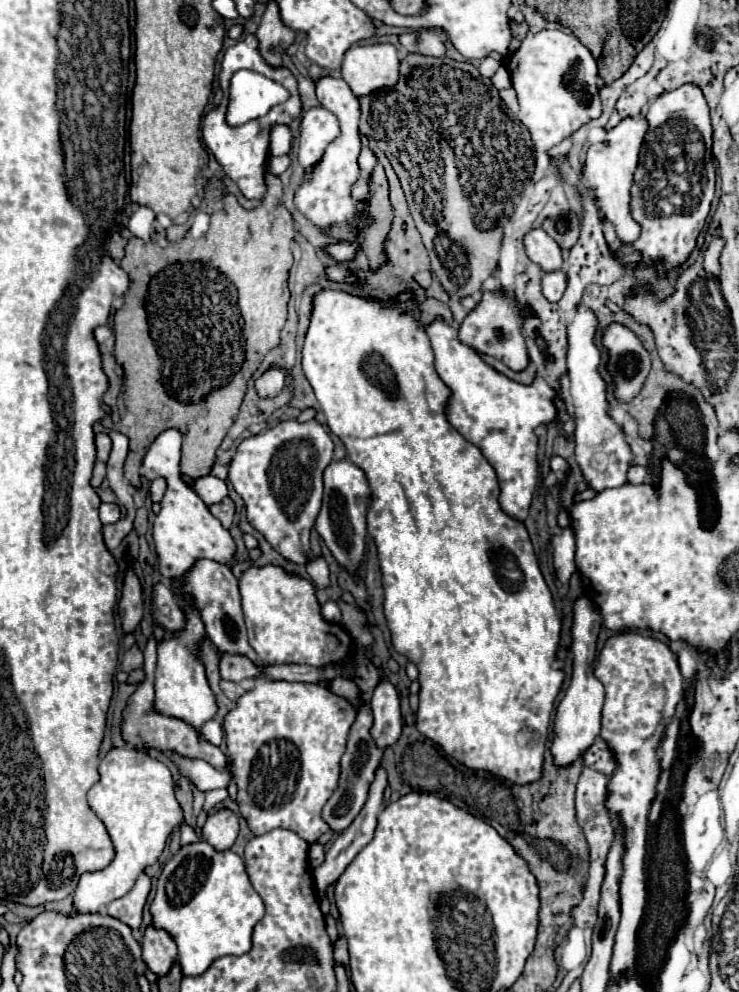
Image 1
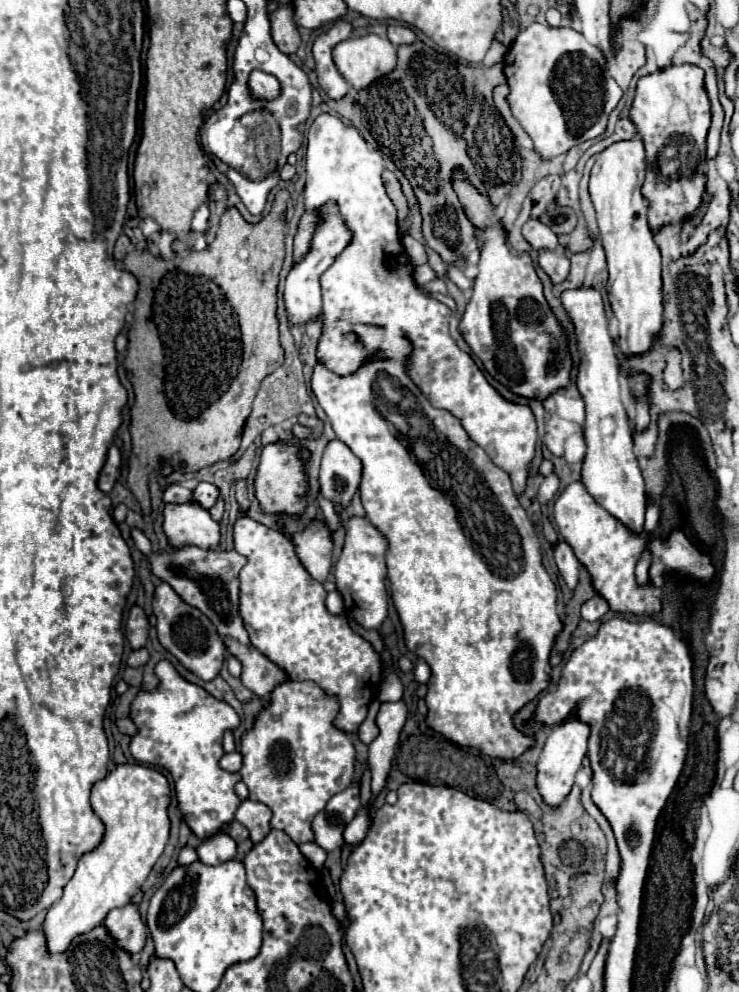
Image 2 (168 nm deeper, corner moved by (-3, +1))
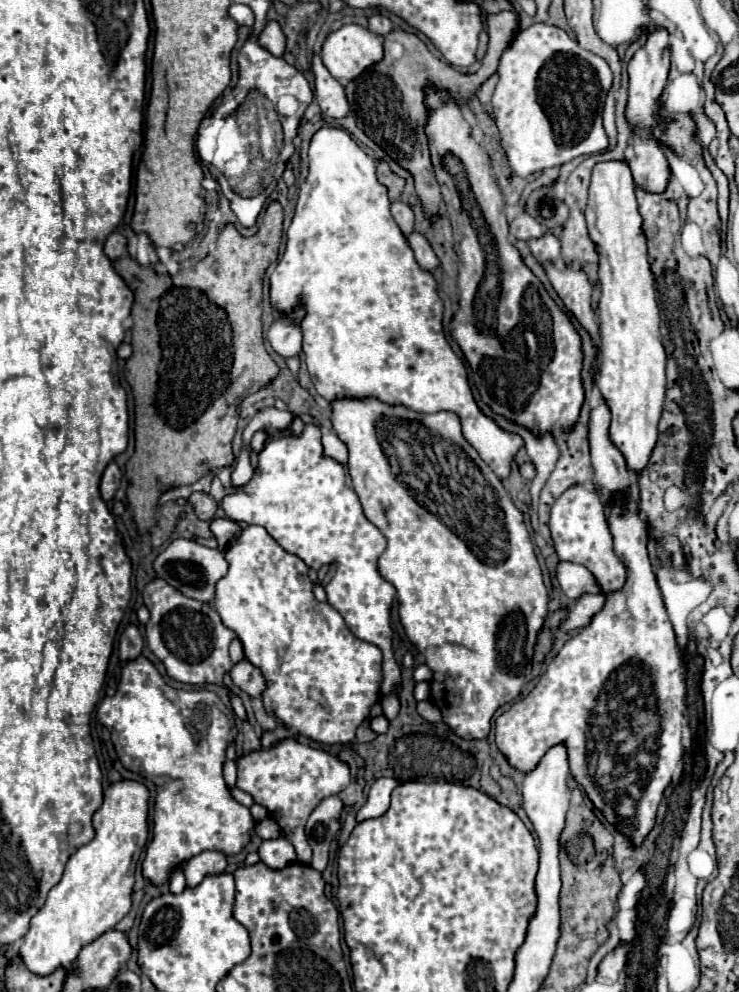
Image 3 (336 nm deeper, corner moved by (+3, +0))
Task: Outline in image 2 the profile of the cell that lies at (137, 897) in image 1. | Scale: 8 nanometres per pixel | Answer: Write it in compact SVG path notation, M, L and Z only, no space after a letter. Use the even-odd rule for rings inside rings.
M127 904L123 908L115 908L107 914L103 922L107 934L115 938L117 946L123 946L127 954L135 956L137 952L143 950L145 938L147 938L147 928L141 922L139 908L135 904Z

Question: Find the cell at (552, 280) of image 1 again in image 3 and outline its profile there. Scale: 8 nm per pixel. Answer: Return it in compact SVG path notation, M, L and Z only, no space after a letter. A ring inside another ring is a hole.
M545 233L541 239L529 241L531 255L537 259L537 263L557 263L561 259L561 243L551 233Z

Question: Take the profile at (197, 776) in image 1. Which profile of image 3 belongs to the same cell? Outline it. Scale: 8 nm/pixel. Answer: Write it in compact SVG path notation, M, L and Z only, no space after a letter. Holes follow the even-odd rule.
M141 655L123 667L119 689L113 697L105 697L99 703L97 719L111 731L111 739L115 743L115 751L121 763L129 771L139 771L145 779L157 785L153 841L149 843L147 857L143 861L143 875L151 883L161 885L169 877L169 873L179 867L181 861L187 861L193 855L199 855L201 851L217 849L227 855L233 855L239 853L249 843L249 829L253 827L249 809L231 797L229 787L223 781L225 749L229 743L233 743L231 713L213 691L177 691L165 685L159 671L151 665L149 659Z

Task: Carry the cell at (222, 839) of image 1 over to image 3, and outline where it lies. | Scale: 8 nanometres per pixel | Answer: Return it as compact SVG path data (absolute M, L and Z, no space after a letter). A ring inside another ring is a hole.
M203 851L195 857L191 857L185 865L183 865L183 873L187 877L187 885L193 887L197 883L201 883L201 879L205 875L211 873L221 873L227 867L227 857L221 851Z

